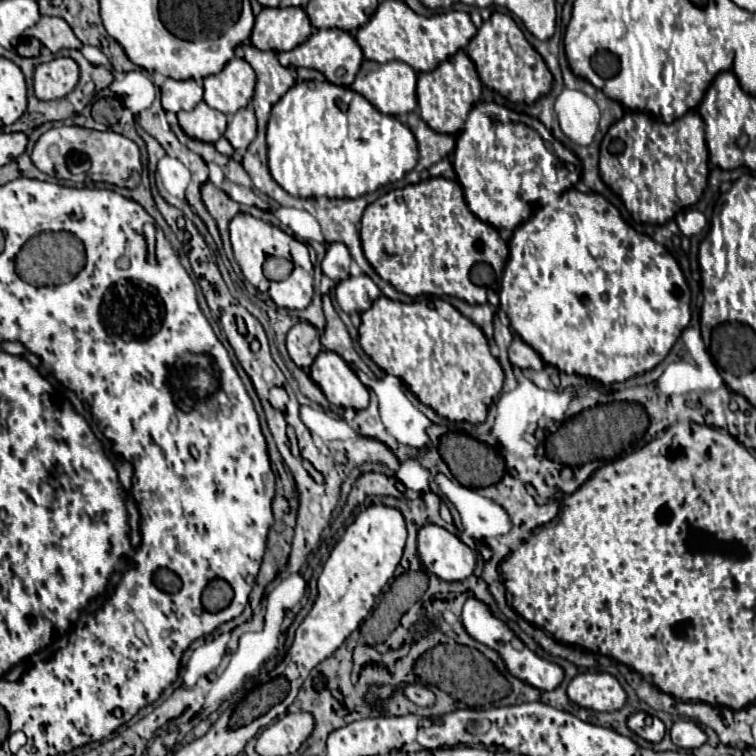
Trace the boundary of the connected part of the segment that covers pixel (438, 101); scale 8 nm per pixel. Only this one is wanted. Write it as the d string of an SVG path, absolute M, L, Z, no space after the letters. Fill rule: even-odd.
M457 52L443 64L439 64L433 72L423 72L417 76L417 100L421 108L421 118L441 134L457 134L461 132L469 110L481 98L481 80L477 76L475 64L469 60L465 52Z

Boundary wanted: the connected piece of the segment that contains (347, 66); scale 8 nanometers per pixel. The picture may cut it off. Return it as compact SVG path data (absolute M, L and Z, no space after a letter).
M331 28L331 30L315 30L305 44L299 44L297 48L293 48L289 52L279 52L277 60L283 66L295 66L295 68L305 66L305 68L319 70L327 78L327 82L347 88L353 84L355 74L361 68L363 50L359 48L359 44L355 42L355 38L349 32L339 30L339 28Z

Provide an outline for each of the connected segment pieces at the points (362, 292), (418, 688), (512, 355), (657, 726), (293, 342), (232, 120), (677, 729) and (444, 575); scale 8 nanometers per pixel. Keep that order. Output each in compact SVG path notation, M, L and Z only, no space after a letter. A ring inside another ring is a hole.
M351 276L343 282L339 282L335 290L337 304L341 306L343 312L353 314L353 312L365 312L371 308L371 304L381 296L381 290L369 280L369 276Z
M403 684L403 692L411 702L415 702L421 708L433 706L435 702L435 694L425 684Z
M517 334L513 336L513 344L509 348L509 360L511 364L519 366L521 370L531 368L531 370L543 370L545 362L541 360L541 356L537 352L533 352L533 348L529 348L529 344L525 344Z
M635 712L629 716L627 726L643 740L647 742L661 742L663 734L665 734L665 726L659 718L653 718L645 712Z
M309 322L295 324L287 336L287 350L291 360L299 368L307 370L317 358L317 354L321 352L321 340L319 340L317 328L311 326Z
M251 106L241 108L241 112L229 116L225 138L231 142L235 150L239 152L247 150L247 146L255 140L255 136L257 136L257 120Z
M677 720L673 726L671 726L671 742L677 746L677 748L685 748L685 750L693 750L693 748L699 748L707 742L707 736L705 732L691 720Z
M427 524L427 526L419 528L419 532L417 532L417 558L425 566L425 572L431 572L445 582L465 580L467 576L473 574L475 564L477 564L475 552L469 546L465 546L457 536L453 536L451 532L447 532L441 526L435 526L435 524Z

